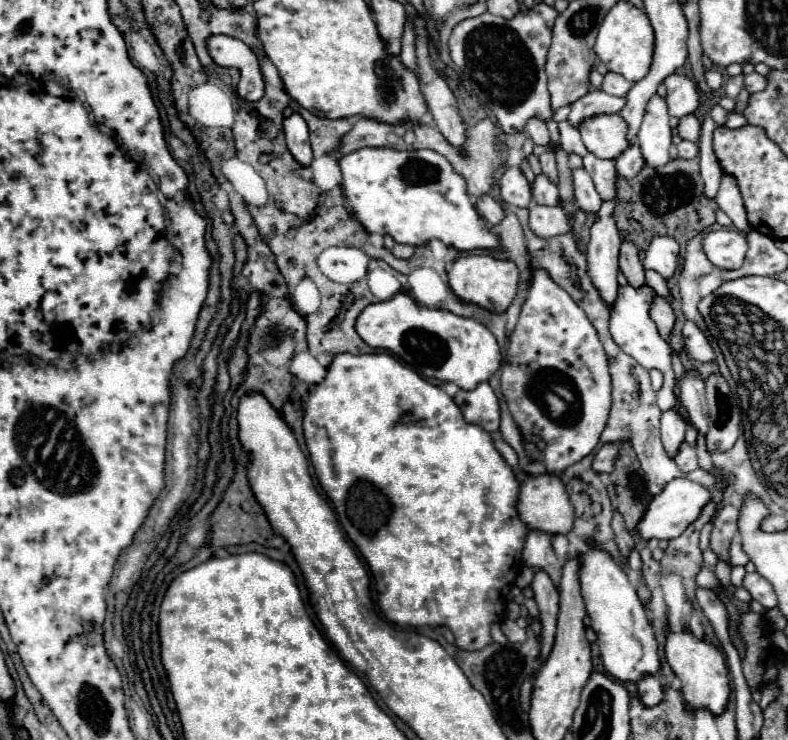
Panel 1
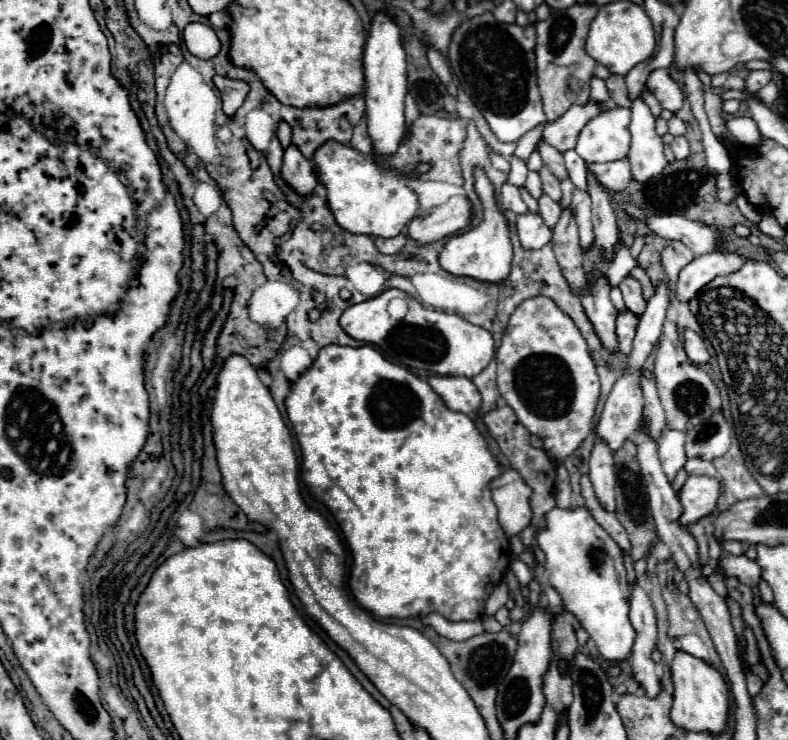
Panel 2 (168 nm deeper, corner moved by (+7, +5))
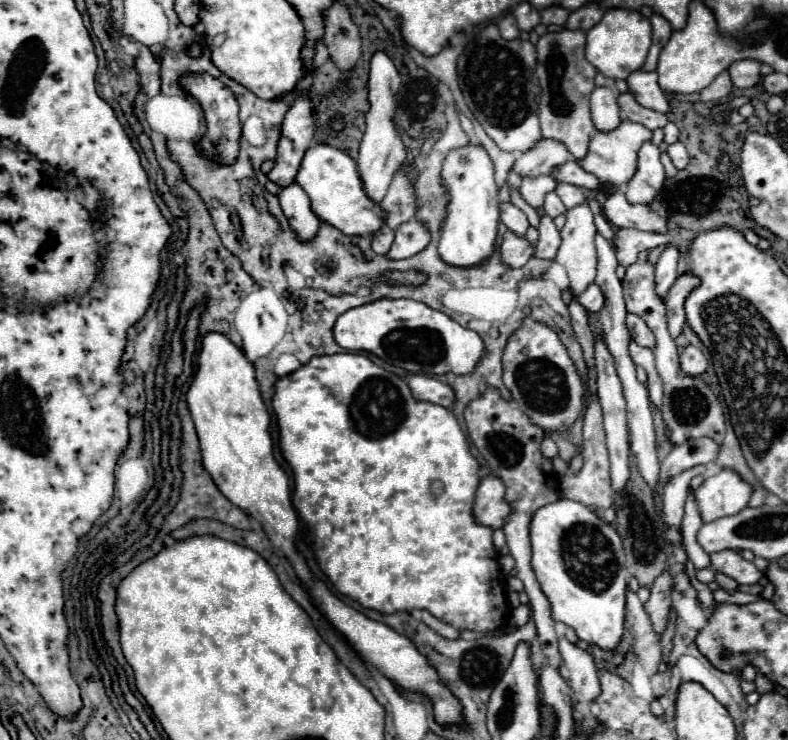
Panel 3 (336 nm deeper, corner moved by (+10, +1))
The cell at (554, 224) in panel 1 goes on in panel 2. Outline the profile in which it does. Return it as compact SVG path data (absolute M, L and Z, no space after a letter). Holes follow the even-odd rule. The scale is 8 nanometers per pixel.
M534 213L518 215L516 231L518 231L520 245L524 249L540 249L552 239L552 231L544 227L544 221L540 219L540 215L534 215Z

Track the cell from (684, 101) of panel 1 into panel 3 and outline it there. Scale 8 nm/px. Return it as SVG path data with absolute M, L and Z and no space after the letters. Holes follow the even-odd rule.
M635 71L627 77L627 85L629 91L633 93L633 97L637 99L639 105L659 111L659 113L667 113L669 111L669 101L665 97L665 91L659 87L657 83L657 73L655 71Z

